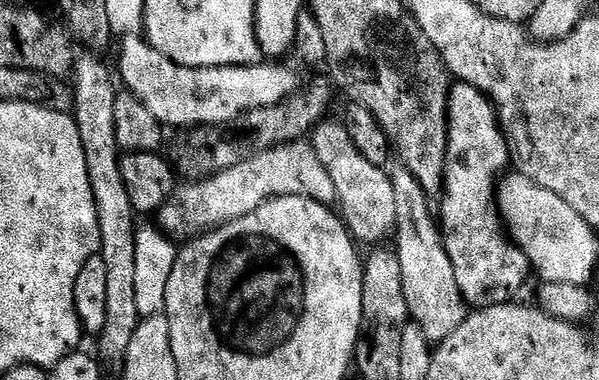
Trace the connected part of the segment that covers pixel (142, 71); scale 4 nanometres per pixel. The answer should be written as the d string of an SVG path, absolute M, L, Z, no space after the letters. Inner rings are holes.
M141 35L139 36L126 36L119 41L120 43L120 72L118 68L118 76L122 81L124 79L123 87L127 91L133 92L135 96L140 99L142 106L146 106L146 110L150 110L150 114L154 114L154 118L158 118L158 122L161 126L169 126L173 124L176 130L183 130L186 128L194 128L202 124L214 124L217 126L228 126L231 125L237 118L245 115L250 110L258 110L262 106L274 106L280 104L287 98L287 96L293 96L294 93L301 87L300 80L291 72L290 69L284 65L284 62L261 62L258 64L231 64L230 66L218 66L217 68L187 68L182 66L178 62L174 62L170 58L166 58L166 54L162 54L158 50L154 50L151 44L148 43L147 39L144 39Z

